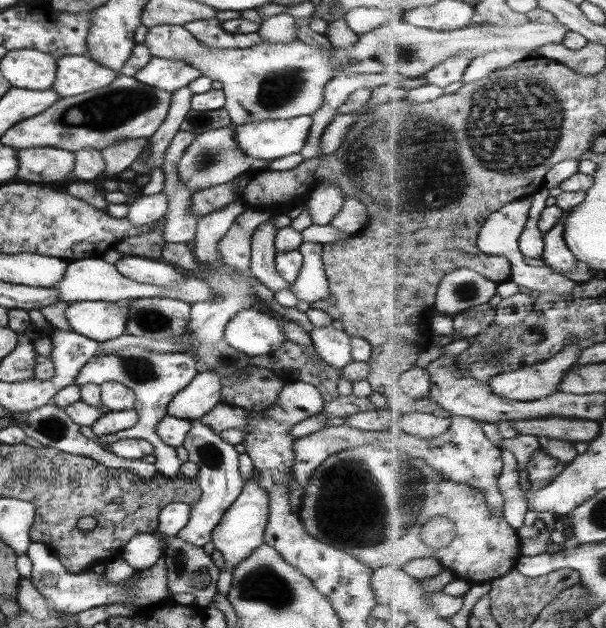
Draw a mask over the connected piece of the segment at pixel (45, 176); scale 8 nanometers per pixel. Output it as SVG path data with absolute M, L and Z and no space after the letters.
M40 146L17 150L17 182L39 183L63 180L73 171L74 157L68 150Z

